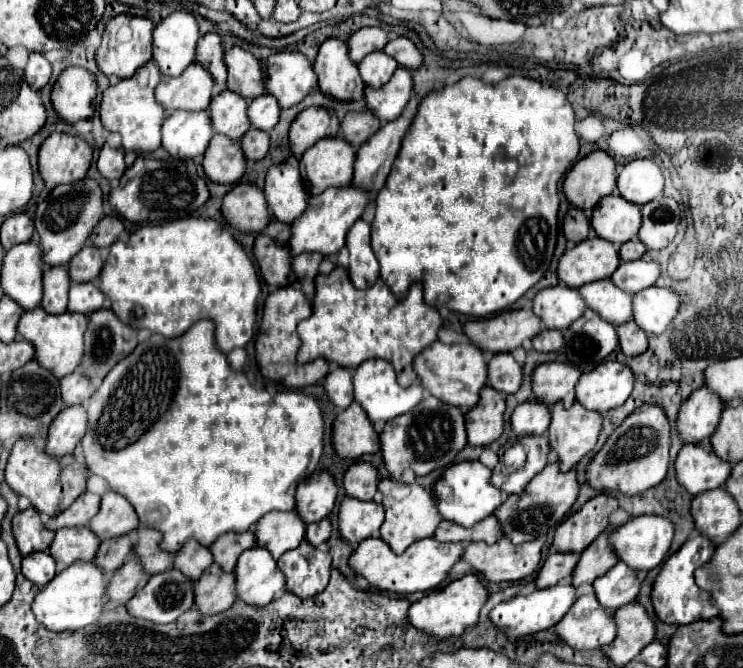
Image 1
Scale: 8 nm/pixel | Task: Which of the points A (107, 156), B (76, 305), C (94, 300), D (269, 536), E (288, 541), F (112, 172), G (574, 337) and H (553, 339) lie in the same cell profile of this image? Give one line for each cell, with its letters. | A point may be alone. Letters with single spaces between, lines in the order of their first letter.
A F
B C
D E
G
H

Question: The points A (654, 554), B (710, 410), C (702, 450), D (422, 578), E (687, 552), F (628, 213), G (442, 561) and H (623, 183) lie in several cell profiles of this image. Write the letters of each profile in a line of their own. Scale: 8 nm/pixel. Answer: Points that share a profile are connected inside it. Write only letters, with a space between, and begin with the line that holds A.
A
B
C
D G
E
F
H

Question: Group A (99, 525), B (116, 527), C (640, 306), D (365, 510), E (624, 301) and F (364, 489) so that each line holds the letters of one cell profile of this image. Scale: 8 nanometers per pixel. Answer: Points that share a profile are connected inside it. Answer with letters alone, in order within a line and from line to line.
A B
C
D
E
F

